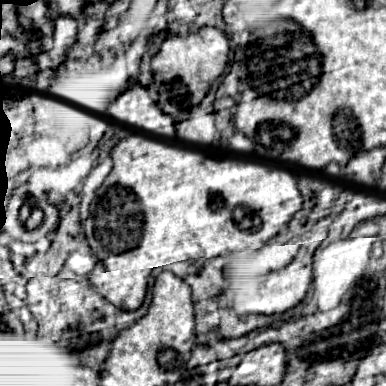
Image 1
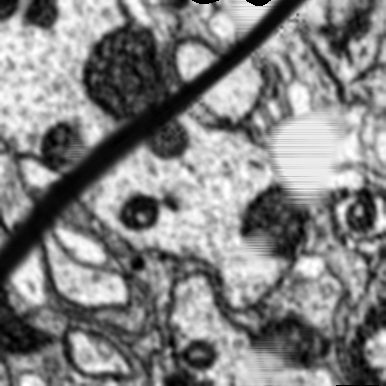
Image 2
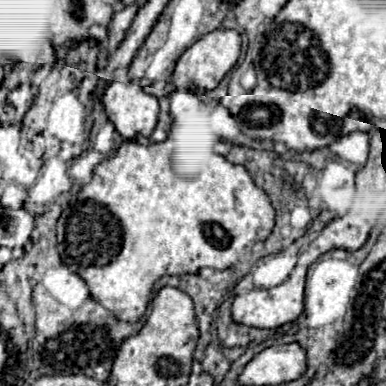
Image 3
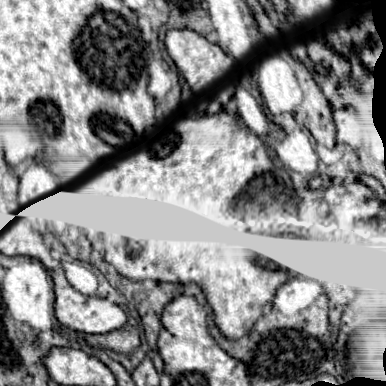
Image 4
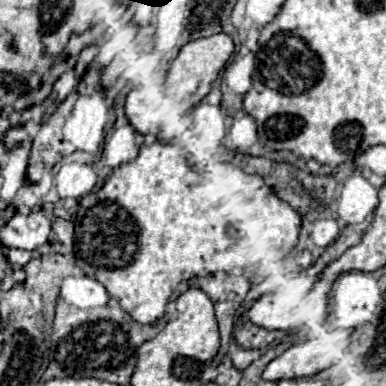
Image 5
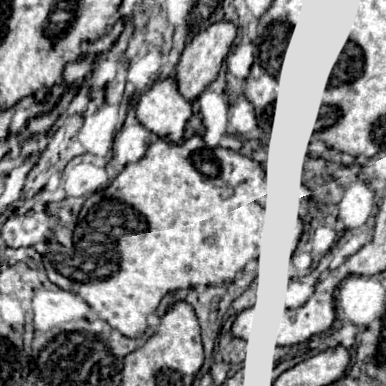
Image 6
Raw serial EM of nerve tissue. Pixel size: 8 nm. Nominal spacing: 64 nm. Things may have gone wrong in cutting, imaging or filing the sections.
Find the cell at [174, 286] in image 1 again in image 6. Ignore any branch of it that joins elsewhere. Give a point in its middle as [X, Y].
[158, 377]

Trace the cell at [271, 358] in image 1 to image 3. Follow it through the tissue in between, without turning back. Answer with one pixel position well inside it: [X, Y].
[276, 365]

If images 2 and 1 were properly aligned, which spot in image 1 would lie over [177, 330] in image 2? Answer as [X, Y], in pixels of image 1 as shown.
[191, 336]

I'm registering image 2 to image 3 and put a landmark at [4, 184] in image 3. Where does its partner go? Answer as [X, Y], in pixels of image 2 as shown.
[358, 173]

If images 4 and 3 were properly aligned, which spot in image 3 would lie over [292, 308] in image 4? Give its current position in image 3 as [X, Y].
[73, 303]

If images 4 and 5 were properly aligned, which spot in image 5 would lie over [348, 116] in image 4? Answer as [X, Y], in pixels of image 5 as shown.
[16, 141]

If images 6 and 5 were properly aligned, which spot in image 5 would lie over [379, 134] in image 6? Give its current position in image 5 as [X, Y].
[344, 143]

